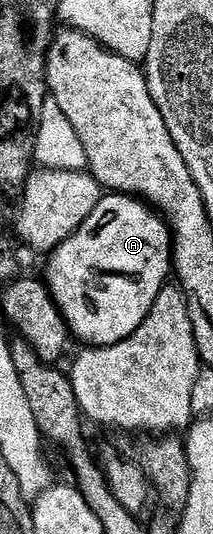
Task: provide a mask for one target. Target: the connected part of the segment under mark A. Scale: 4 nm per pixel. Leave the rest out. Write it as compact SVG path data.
M103 194L92 209L92 217L68 237L56 250L49 252L44 282L60 313L66 318L71 336L82 345L107 347L124 341L148 317L156 297L172 275L172 236L165 219L155 208L133 195Z

